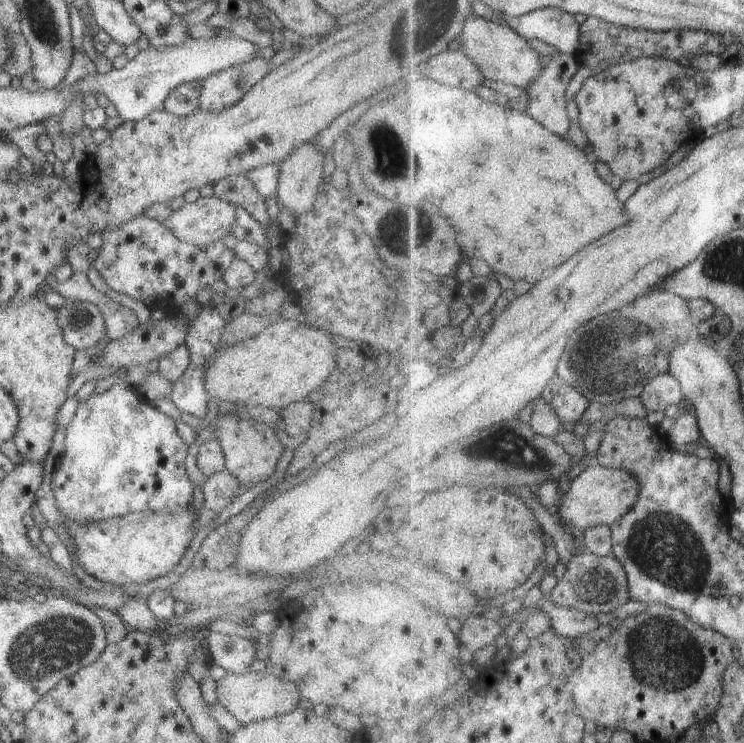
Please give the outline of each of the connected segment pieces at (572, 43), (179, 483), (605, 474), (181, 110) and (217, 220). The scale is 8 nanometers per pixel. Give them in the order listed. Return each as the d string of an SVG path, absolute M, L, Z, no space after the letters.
M543 8L524 16L505 16L507 24L528 40L541 40L558 51L577 55L582 46L582 26L561 8Z
M126 377L116 380L109 390L92 393L84 402L79 402L74 418L66 427L64 456L52 482L60 514L80 524L100 522L146 509L169 515L184 512L193 504L194 490L185 465L189 446L176 431L175 421L174 413L167 414L155 409Z
M593 462L574 479L567 496L559 497L558 517L580 528L584 533L588 532L588 528L598 524L612 526L622 520L639 503L642 494L643 485L636 474Z
M202 80L180 84L180 86L177 86L168 94L161 108L179 117L187 117L198 112L202 85Z
M200 197L196 202L186 203L180 210L173 210L166 222L168 228L179 237L180 240L190 244L205 247L214 244L217 240L224 241L230 235L236 224L236 208L233 203L219 199L218 197Z

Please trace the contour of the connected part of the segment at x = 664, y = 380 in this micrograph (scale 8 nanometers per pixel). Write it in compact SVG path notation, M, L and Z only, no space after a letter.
M671 372L660 374L642 396L648 412L664 412L674 405L684 406L686 401L682 383Z

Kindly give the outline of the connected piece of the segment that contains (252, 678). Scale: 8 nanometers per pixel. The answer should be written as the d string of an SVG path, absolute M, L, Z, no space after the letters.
M268 670L246 675L227 675L215 682L218 702L234 716L240 725L286 714L299 706L300 691L293 682L277 679Z

